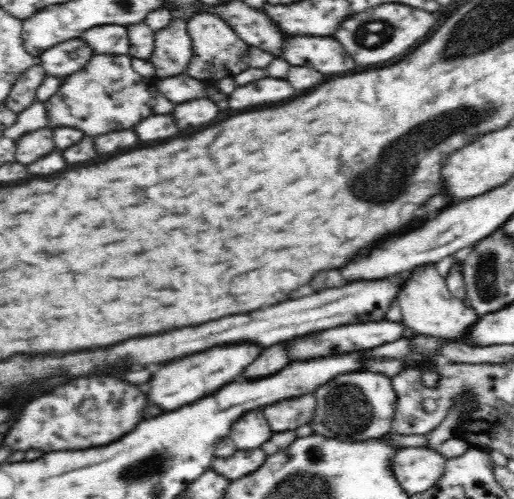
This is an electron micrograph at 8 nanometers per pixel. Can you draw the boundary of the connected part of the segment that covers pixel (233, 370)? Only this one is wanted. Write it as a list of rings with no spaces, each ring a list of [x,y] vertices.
[[[244,342],[244,344],[236,344],[236,346],[216,346],[212,350],[192,354],[178,362],[166,364],[158,374],[152,376],[152,380],[148,384],[150,386],[148,400],[152,404],[158,404],[164,410],[176,410],[184,404],[196,402],[196,400],[216,392],[220,386],[234,382],[260,354],[262,354],[260,346],[256,346],[252,342]]]

